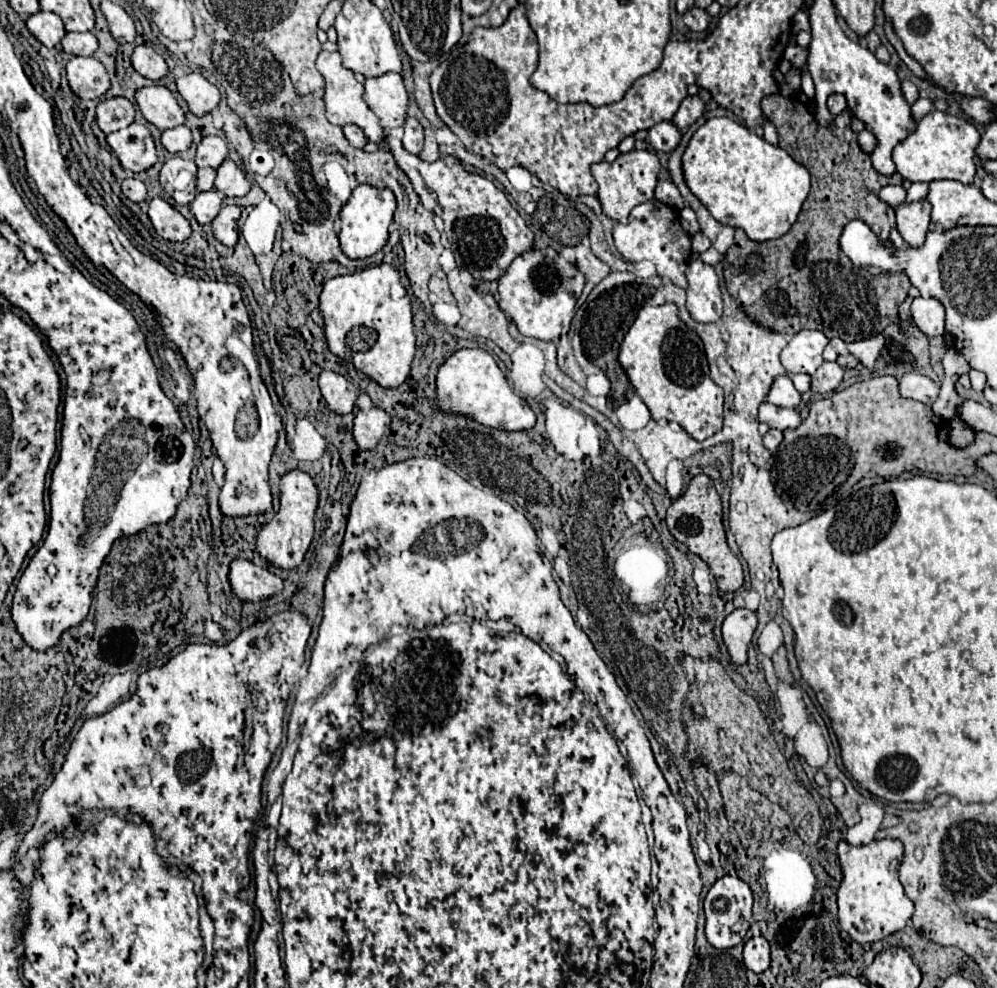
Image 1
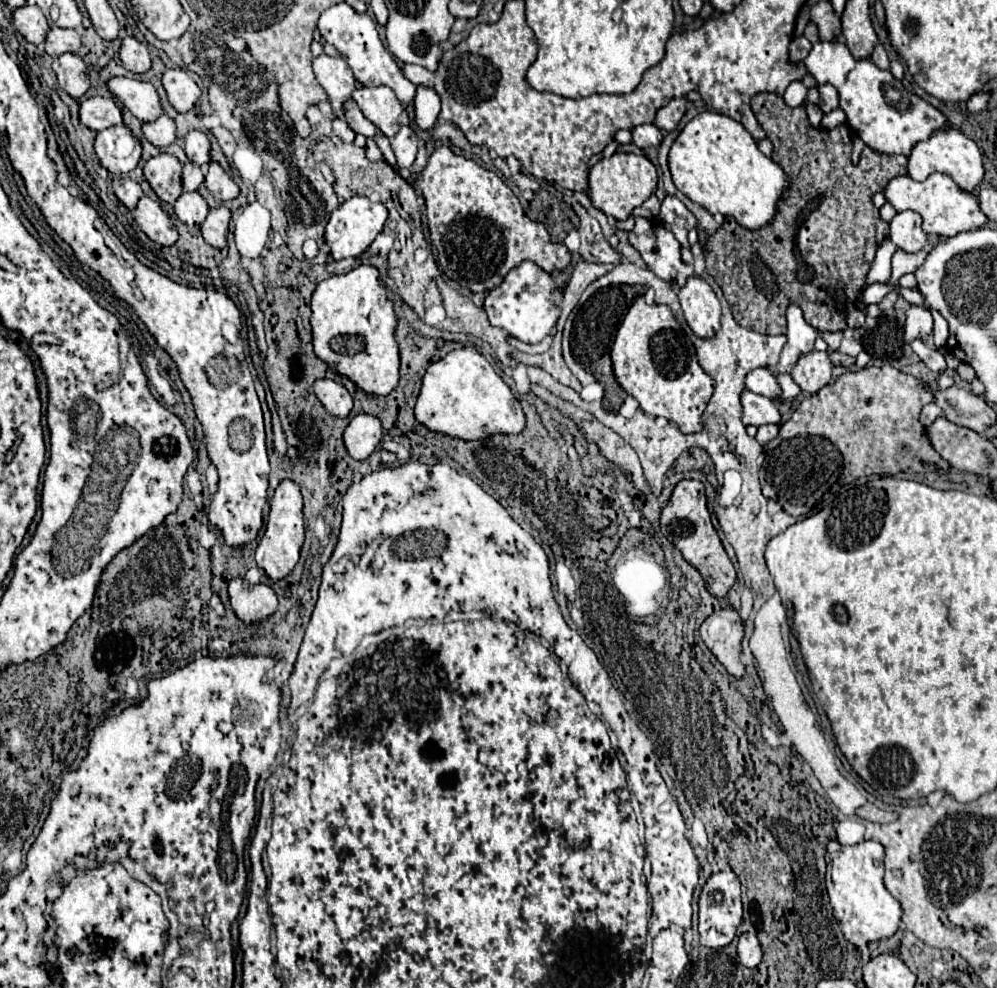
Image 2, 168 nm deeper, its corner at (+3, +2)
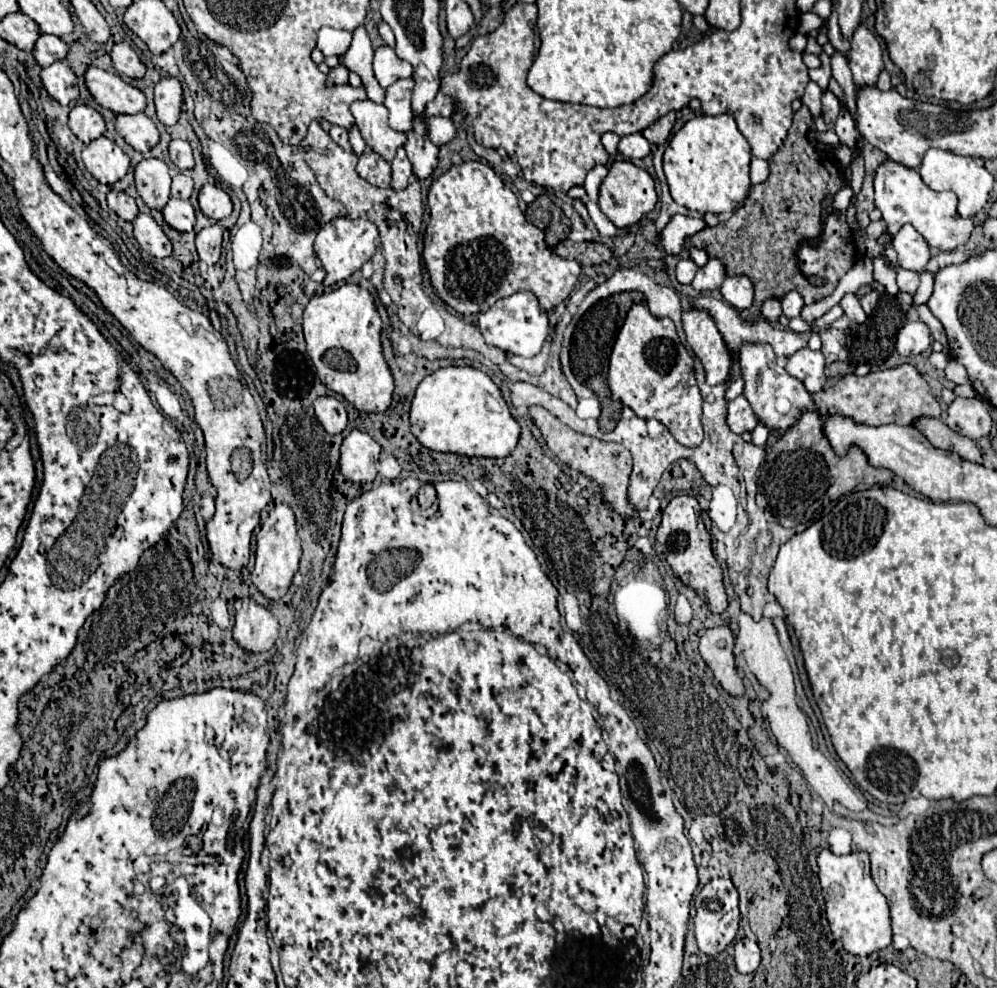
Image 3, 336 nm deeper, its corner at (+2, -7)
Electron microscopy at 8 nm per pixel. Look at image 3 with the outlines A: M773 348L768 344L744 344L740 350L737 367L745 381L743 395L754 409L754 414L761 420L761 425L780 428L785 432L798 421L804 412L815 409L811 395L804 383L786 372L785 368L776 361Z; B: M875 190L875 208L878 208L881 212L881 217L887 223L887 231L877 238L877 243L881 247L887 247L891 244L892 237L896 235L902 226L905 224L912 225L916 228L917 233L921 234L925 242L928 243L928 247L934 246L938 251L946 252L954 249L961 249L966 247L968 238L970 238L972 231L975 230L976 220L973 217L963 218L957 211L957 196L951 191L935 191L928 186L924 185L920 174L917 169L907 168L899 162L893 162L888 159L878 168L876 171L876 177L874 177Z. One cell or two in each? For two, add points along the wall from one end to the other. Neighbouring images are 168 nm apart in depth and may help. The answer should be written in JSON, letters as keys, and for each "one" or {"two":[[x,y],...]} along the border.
{"A":"one","B":"one"}

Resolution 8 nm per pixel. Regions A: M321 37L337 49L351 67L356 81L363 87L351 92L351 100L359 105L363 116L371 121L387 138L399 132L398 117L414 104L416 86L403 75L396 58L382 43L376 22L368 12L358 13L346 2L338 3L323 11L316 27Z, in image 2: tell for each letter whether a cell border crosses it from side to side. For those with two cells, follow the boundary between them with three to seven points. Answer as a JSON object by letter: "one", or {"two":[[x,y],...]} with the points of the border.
{"A":{"two":[[363,87],[381,84],[388,86],[404,110]]}}

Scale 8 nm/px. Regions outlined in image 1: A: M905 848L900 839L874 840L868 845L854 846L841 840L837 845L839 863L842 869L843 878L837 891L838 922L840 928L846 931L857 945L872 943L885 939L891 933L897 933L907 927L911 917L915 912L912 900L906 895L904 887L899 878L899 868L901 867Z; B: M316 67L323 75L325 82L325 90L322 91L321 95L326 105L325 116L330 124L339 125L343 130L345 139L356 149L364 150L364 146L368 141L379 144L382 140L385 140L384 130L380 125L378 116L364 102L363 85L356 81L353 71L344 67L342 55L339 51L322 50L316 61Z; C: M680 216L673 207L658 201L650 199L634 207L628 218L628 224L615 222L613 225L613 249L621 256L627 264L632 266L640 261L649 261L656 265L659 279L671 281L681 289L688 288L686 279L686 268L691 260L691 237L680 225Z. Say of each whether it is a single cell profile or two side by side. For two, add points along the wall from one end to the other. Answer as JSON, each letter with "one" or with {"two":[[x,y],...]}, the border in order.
{"A":"one","B":{"two":[[341,128],[349,123],[357,125],[363,130],[363,133],[369,140]]},"C":"one"}

